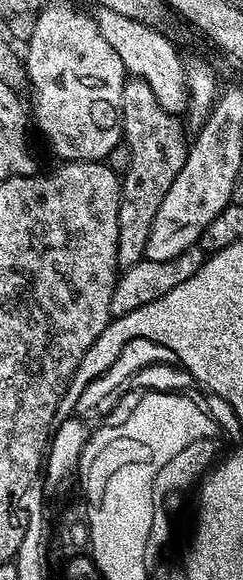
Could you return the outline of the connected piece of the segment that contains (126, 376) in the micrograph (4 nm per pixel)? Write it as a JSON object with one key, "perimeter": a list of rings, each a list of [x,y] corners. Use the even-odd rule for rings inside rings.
{"perimeter":[[[150,336],[126,340],[126,343],[122,343],[113,356],[111,365],[94,374],[86,382],[83,393],[79,393],[72,400],[72,418],[83,427],[83,433],[86,435],[85,444],[92,443],[93,437],[101,430],[105,430],[105,427],[117,426],[117,419],[121,419],[121,415],[125,415],[125,411],[121,411],[121,403],[125,403],[125,399],[133,399],[133,395],[139,395],[139,382],[147,377],[145,367],[149,367],[149,363],[145,363],[145,359],[141,359],[141,355],[137,355],[137,359],[133,359],[133,371],[117,371],[117,363],[121,363],[121,359],[125,359],[125,351],[129,351],[129,347],[133,347],[133,343],[137,343],[137,347],[149,347],[149,351],[157,351],[157,363],[161,363],[161,359],[165,359],[165,367],[169,367],[168,376],[176,377],[181,371],[185,371],[185,377],[187,377],[187,373],[191,369],[185,365],[185,360],[181,358],[181,355],[172,351],[172,347],[167,346],[165,349],[166,343],[161,343],[160,340],[152,339]]]}

